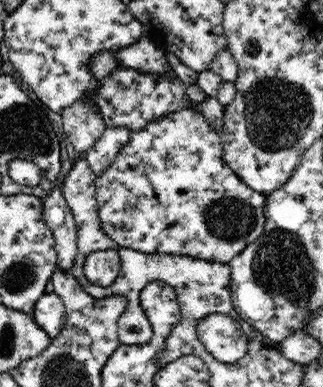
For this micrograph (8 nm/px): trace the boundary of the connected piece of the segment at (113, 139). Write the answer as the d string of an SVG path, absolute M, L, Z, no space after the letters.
M123 126L106 128L96 144L85 152L84 156L95 176L100 176L100 172L111 166L120 149L129 141L130 133L131 130Z

